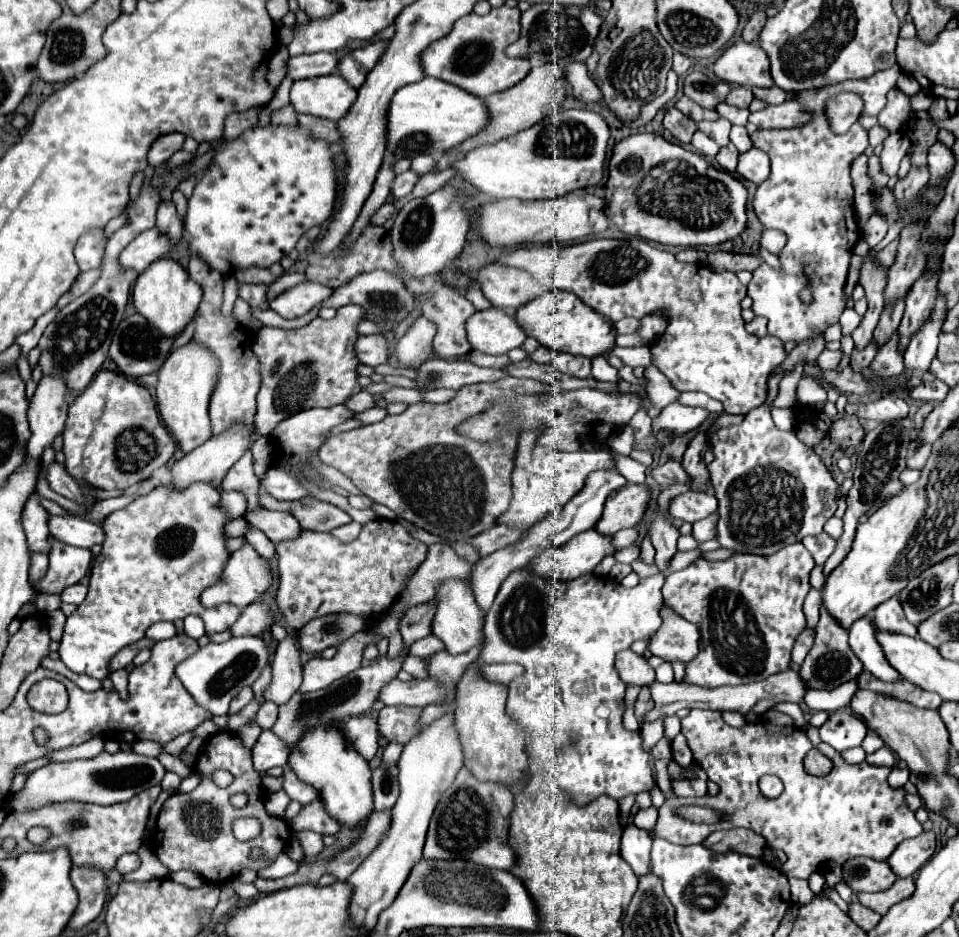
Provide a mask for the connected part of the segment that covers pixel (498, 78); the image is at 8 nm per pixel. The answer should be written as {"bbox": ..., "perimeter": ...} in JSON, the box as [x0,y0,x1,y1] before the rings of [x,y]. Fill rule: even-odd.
{"bbox":[420,6,530,98],"perimeter":[[[500,6],[492,8],[486,16],[478,16],[472,12],[460,18],[450,34],[432,42],[420,54],[420,66],[426,76],[450,82],[478,98],[484,98],[494,92],[508,90],[530,72],[530,62],[526,58],[508,58],[504,52],[506,46],[516,42],[518,38],[520,38],[518,8]]]}

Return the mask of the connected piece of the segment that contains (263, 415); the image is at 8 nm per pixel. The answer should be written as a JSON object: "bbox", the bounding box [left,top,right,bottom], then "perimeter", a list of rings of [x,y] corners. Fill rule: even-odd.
{"bbox":[252,304,364,436],"perimeter":[[[348,304],[338,310],[336,318],[322,320],[314,318],[308,326],[296,330],[280,328],[260,328],[252,344],[252,352],[260,362],[260,392],[258,392],[258,412],[254,416],[254,430],[260,436],[268,436],[282,420],[296,412],[316,408],[316,406],[336,406],[344,398],[360,392],[356,366],[360,364],[352,342],[356,342],[356,326],[364,318],[360,306]]]}

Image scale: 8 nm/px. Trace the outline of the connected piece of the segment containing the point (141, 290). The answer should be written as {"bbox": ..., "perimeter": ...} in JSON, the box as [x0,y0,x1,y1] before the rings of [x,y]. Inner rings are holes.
{"bbox":[132,258,202,336],"perimeter":[[[160,258],[152,262],[136,278],[132,298],[138,314],[144,314],[144,318],[148,318],[148,322],[152,322],[152,326],[156,326],[164,336],[178,336],[198,310],[198,304],[202,300],[202,290],[188,276],[188,270],[184,266],[180,266],[176,260]]]}

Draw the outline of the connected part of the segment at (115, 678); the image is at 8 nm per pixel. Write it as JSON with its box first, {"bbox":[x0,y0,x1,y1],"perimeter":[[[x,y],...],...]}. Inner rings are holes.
{"bbox":[109,669,129,700],"perimeter":[[[125,669],[114,671],[110,674],[109,678],[113,683],[113,687],[123,700],[128,699],[127,685],[129,673]]]}

